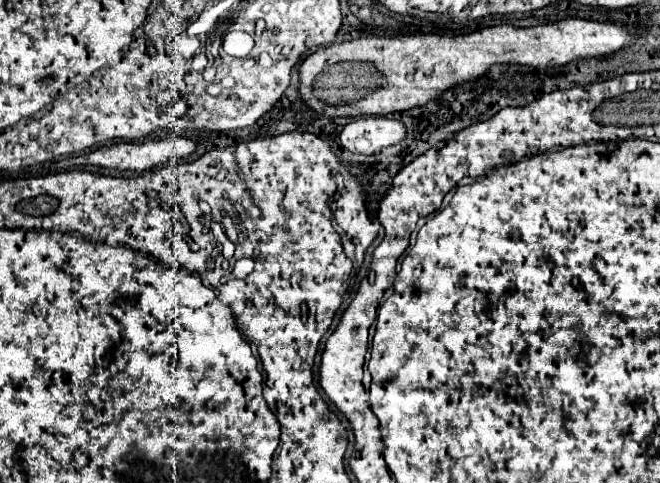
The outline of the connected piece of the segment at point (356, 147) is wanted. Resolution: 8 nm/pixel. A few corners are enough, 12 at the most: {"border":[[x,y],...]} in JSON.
{"border":[[359,117],[339,133],[341,145],[371,155],[407,135],[399,119]]}

